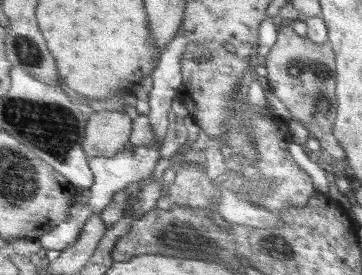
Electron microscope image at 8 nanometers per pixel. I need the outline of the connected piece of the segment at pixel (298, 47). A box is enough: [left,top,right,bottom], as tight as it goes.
[261,23,345,161]

